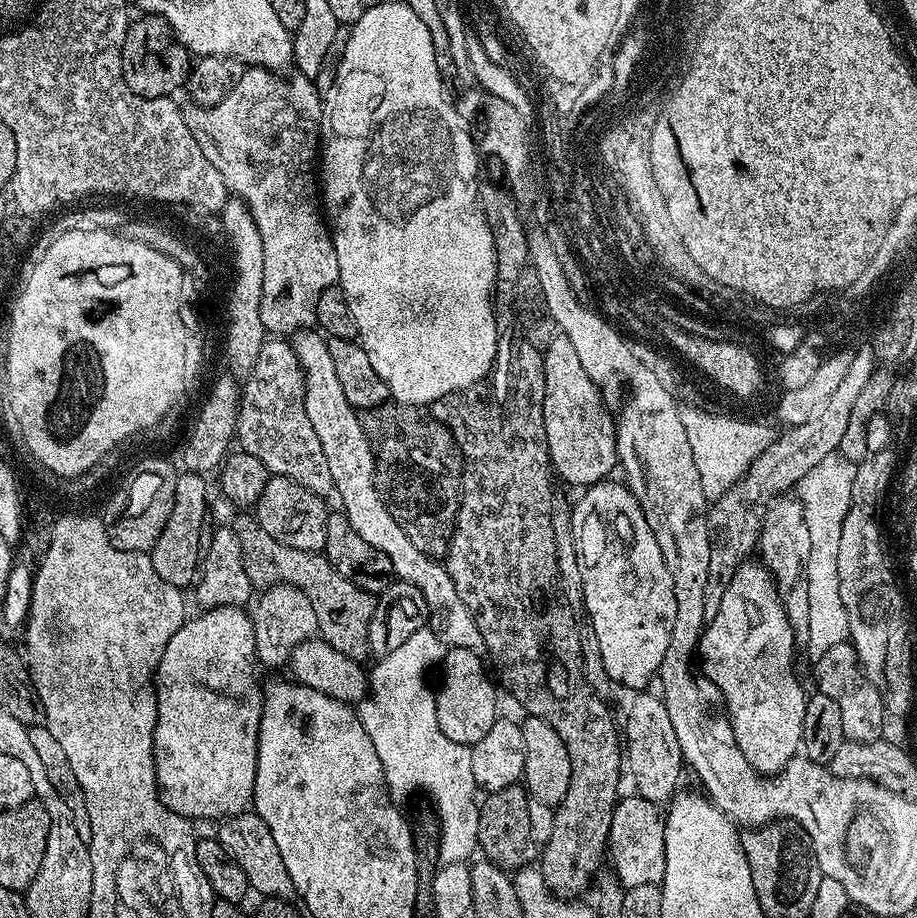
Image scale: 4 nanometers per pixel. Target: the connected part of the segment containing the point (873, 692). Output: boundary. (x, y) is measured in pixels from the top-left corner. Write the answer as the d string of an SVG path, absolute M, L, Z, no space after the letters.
M845 642L831 647L814 663L814 670L816 670L815 687L838 705L845 741L870 743L885 735L884 697L881 689L864 673L864 667L860 665L858 654L852 649L851 643Z

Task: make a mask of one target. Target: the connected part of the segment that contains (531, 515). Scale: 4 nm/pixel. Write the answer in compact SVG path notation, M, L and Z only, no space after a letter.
M500 454L500 464L502 472L512 472L508 476L514 476L514 492L508 494L498 494L494 490L484 490L484 480L474 482L472 488L466 492L465 505L463 511L456 514L456 522L452 530L452 536L448 539L448 550L446 553L446 567L450 578L454 582L454 590L458 590L458 598L470 610L478 630L482 634L484 652L487 659L492 659L492 664L496 667L496 672L500 675L500 680L512 691L512 696L525 709L529 716L542 718L542 722L550 722L554 730L558 730L558 738L566 742L566 754L570 754L570 790L566 790L566 798L555 807L554 830L550 838L539 849L538 867L546 886L551 892L555 892L561 898L579 897L579 892L584 892L588 888L588 883L592 880L592 875L600 868L600 862L605 861L608 852L608 835L610 834L610 822L612 821L612 811L616 808L618 793L620 788L620 772L622 776L622 736L618 731L618 724L612 721L612 712L607 708L605 701L597 696L596 691L586 682L582 674L582 658L580 657L580 643L578 642L578 626L574 622L570 606L567 605L565 594L562 592L562 583L559 582L558 556L555 553L553 523L551 522L554 500L552 500L553 479L546 476L524 476L522 472L530 472L530 460L516 460L520 454Z

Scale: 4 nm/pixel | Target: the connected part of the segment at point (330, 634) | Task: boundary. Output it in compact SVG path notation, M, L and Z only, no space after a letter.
M240 514L234 521L238 534L238 546L242 546L242 558L246 578L250 578L253 589L272 588L275 584L289 584L306 594L314 606L314 614L318 618L318 636L325 640L338 654L360 662L363 656L369 655L368 631L370 618L376 609L376 596L362 590L350 582L350 578L342 578L338 570L329 562L327 556L319 552L294 550L266 534L256 519L248 514Z

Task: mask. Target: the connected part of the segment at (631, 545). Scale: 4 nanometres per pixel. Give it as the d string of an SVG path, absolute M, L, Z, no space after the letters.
M601 482L583 489L581 496L584 497L576 505L571 505L573 540L582 572L586 610L592 619L608 677L617 685L625 684L628 688L636 688L632 690L644 690L659 673L663 655L670 645L678 602L674 600L674 578L670 578L670 570L666 570L662 550L656 535L650 530L650 522L638 498L634 498L627 483L612 483Z

